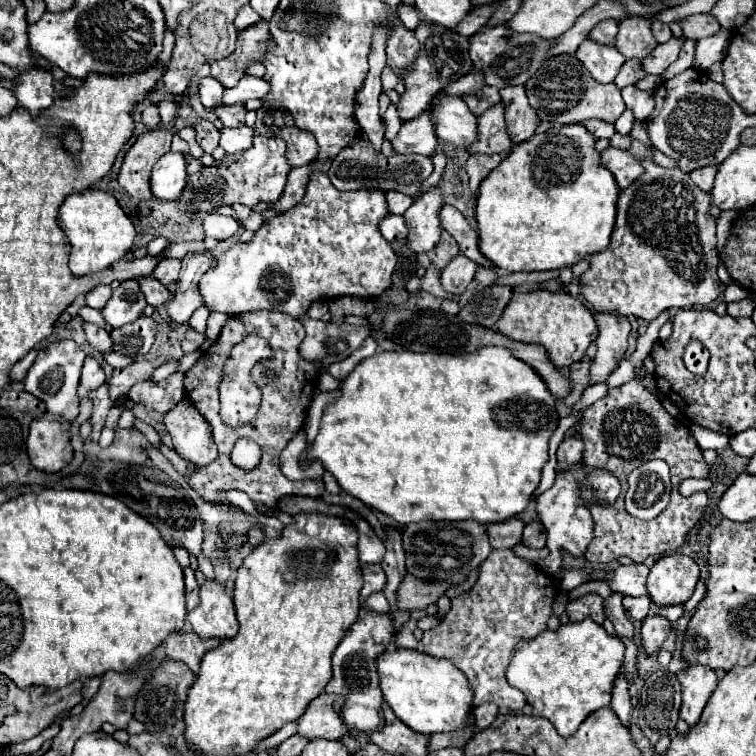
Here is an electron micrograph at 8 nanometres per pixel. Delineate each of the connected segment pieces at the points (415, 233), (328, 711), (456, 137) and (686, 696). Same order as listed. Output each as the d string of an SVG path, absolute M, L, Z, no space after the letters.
M434 187L424 193L412 207L402 215L408 231L408 249L412 253L428 253L440 239L442 227L438 223L438 211L442 207L442 191Z
M318 695L298 719L298 735L306 739L342 739L346 735L354 735L342 721L340 711L346 705L346 697L342 695Z
M436 93L430 101L430 113L436 135L442 141L454 143L458 147L468 147L474 143L474 139L478 139L474 115L460 97Z
M694 665L686 667L676 673L680 685L682 685L682 707L680 707L680 717L692 727L698 723L702 709L708 701L708 697L714 693L714 687L718 683L716 673L710 671L708 667Z

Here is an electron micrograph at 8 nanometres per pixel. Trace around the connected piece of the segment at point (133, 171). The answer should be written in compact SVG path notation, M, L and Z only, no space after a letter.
M156 129L142 133L124 157L118 173L118 183L136 199L152 199L150 195L150 171L154 163L170 151L172 133L168 129Z

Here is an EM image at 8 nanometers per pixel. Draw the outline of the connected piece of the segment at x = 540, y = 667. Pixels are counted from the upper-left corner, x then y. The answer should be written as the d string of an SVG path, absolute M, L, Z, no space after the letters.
M584 619L580 623L560 625L560 629L556 631L546 629L534 639L518 643L514 655L510 657L506 679L512 687L520 689L526 695L528 705L532 703L534 707L534 715L546 717L562 737L570 737L590 713L610 705L614 675L618 675L622 661L624 661L624 643L618 637L610 637L602 625L594 623L592 619Z

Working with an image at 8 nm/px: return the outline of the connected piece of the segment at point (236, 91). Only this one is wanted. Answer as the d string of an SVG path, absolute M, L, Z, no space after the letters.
M242 77L232 89L226 89L222 95L224 105L246 103L248 99L262 99L266 95L266 81L258 77Z

